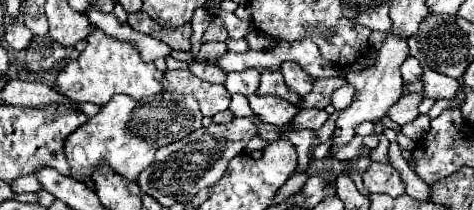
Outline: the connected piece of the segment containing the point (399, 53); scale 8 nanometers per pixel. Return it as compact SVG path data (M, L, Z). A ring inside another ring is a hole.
M389 35L385 39L373 67L363 69L363 71L351 71L351 69L341 69L339 71L339 77L355 87L355 97L353 97L349 107L339 111L339 119L337 119L335 131L331 135L331 141L333 141L331 151L347 145L355 137L355 129L357 129L359 123L363 123L363 121L373 121L373 123L381 121L381 117L389 111L389 107L399 101L399 97L403 95L403 79L399 75L399 67L403 63L403 59L407 59L407 55L409 55L407 41L405 39L395 39L393 35Z

